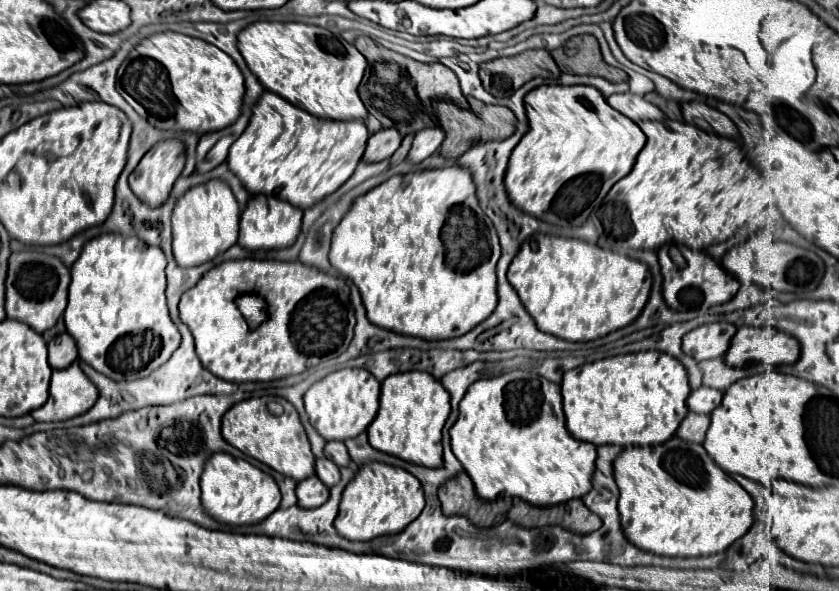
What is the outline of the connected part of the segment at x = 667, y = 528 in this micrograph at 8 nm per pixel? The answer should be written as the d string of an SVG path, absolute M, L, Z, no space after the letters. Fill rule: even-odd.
M672 437L660 445L644 447L626 447L620 457L614 461L614 477L620 489L618 511L622 521L622 531L636 547L666 555L666 557L700 557L724 551L730 543L742 537L754 521L754 499L744 491L732 475L720 469L706 449L698 443L682 441Z

